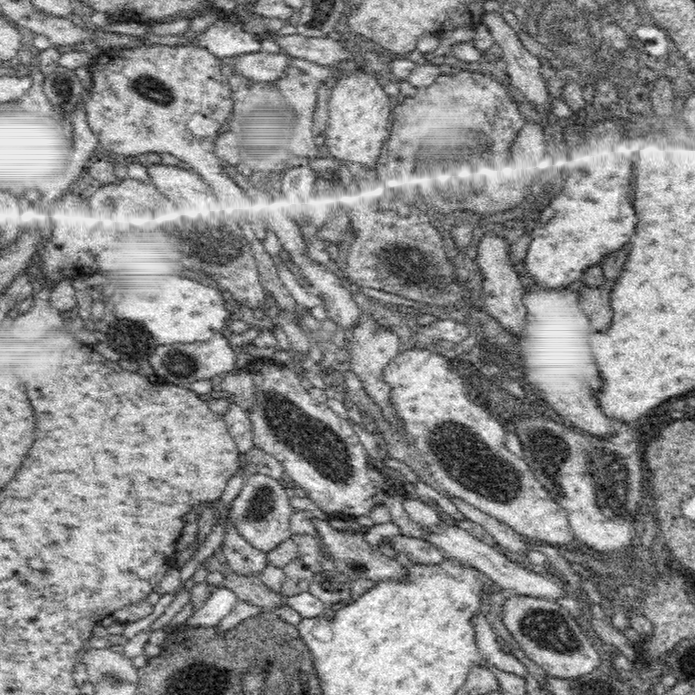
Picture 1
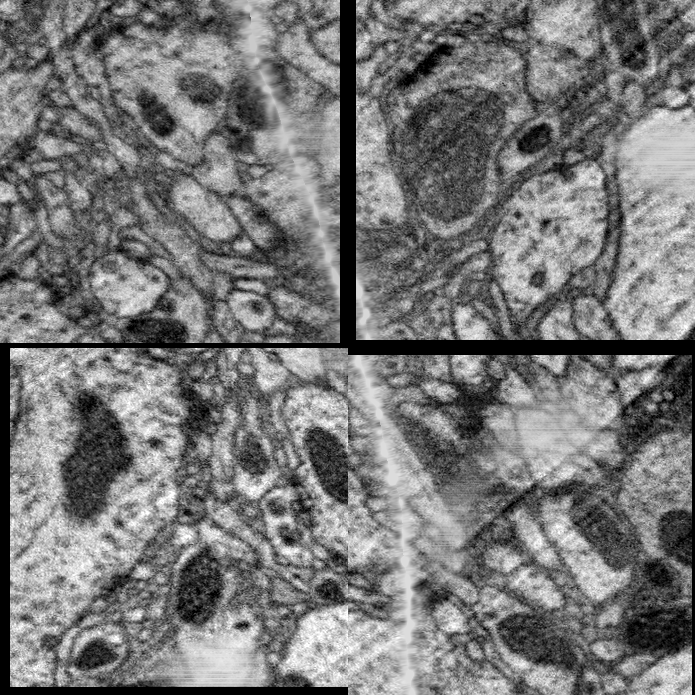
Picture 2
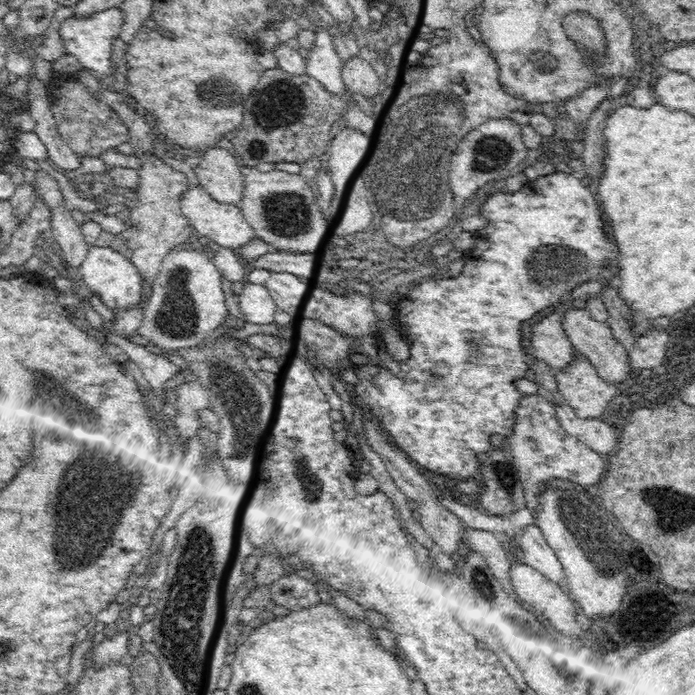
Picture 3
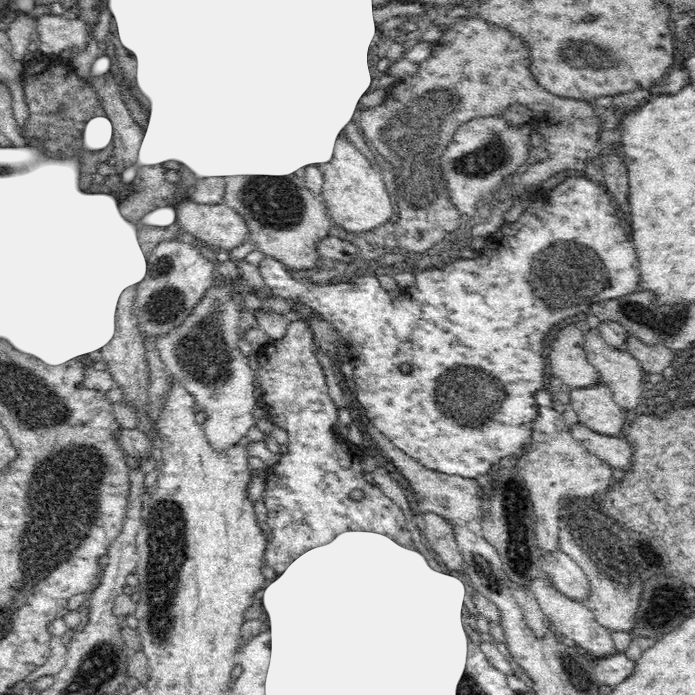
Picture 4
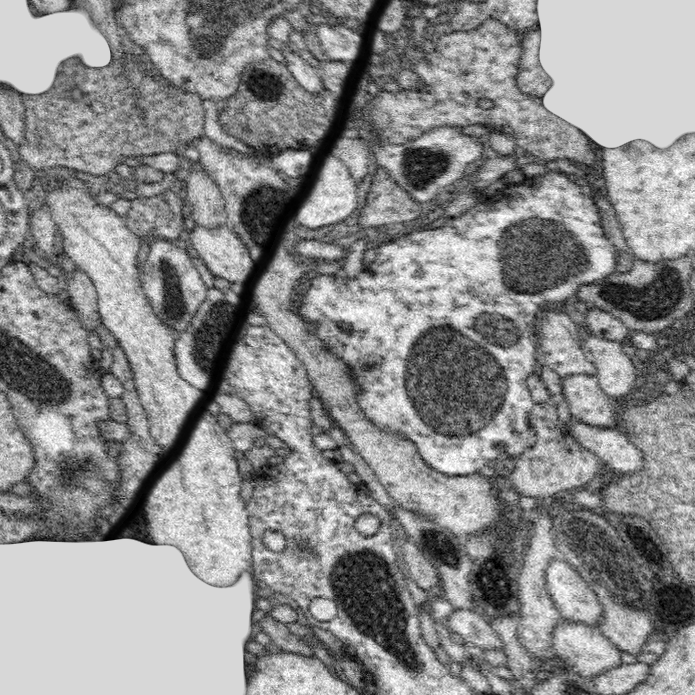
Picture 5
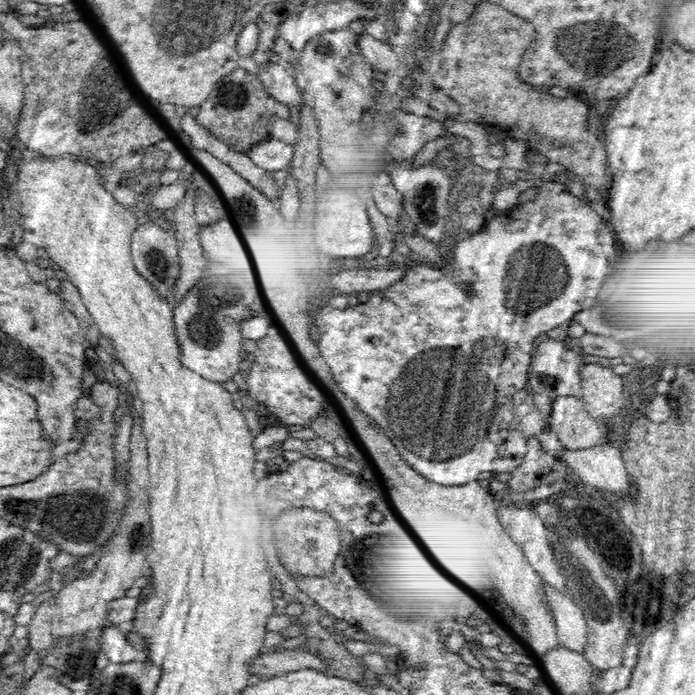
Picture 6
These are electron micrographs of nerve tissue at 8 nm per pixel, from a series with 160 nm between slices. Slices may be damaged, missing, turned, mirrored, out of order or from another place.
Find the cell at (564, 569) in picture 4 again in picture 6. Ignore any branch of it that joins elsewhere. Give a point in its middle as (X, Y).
(572, 629)

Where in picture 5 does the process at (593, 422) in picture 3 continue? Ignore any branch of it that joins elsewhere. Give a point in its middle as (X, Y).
(614, 450)

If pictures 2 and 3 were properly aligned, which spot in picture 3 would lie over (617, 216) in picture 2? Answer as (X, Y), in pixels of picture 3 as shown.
(612, 229)

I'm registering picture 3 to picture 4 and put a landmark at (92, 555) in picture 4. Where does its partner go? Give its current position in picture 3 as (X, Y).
(103, 566)

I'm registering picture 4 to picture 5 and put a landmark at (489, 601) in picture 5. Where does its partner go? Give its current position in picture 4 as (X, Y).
(507, 594)

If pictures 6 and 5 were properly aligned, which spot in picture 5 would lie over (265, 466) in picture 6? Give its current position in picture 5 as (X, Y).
(248, 464)

